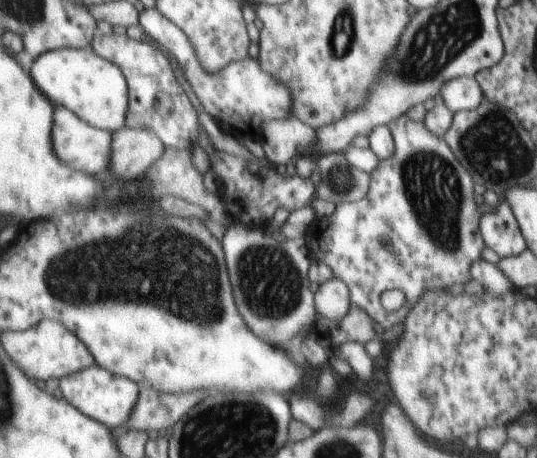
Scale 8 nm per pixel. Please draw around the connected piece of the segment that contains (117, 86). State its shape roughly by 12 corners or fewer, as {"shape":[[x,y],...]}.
{"shape":[[93,48],[48,51],[31,73],[54,105],[116,132],[126,73]]}

